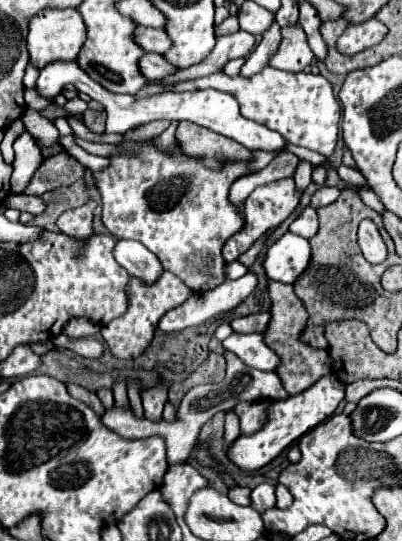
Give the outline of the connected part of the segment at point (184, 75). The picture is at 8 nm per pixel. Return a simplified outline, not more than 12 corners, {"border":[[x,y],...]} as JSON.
{"border":[[246,31],[218,37],[212,53],[198,65],[178,69],[156,81],[176,85],[222,71],[248,57],[254,37]]}

